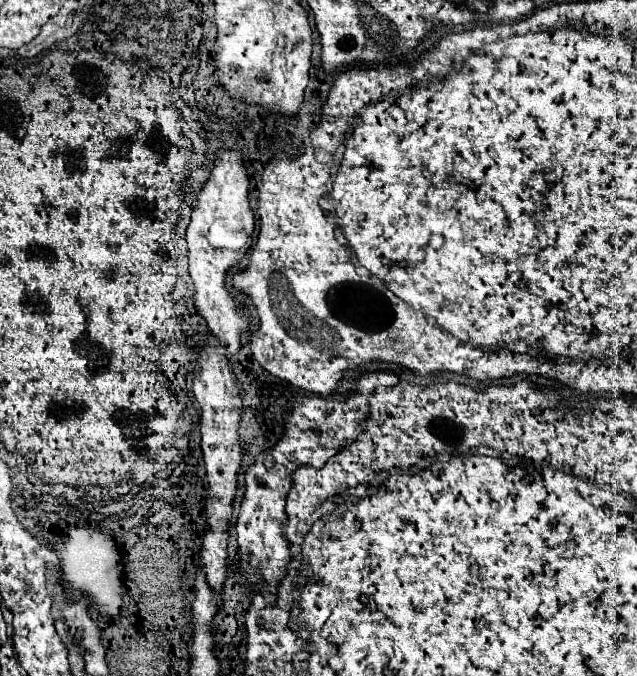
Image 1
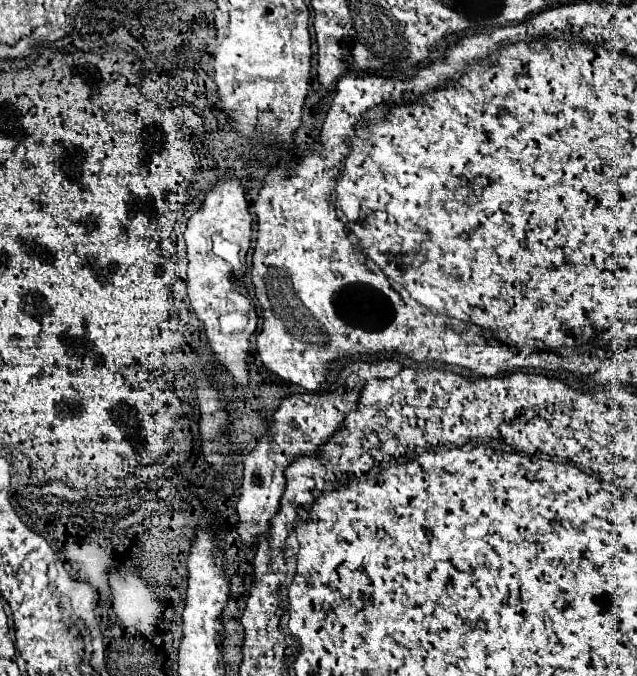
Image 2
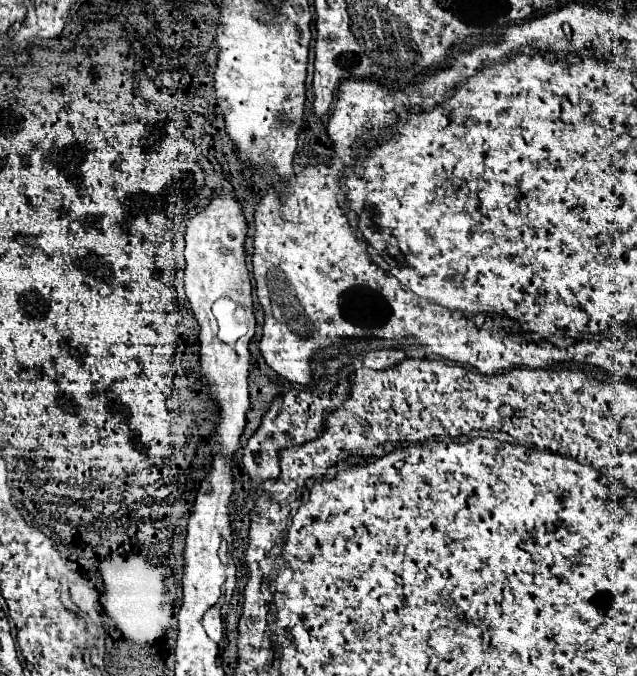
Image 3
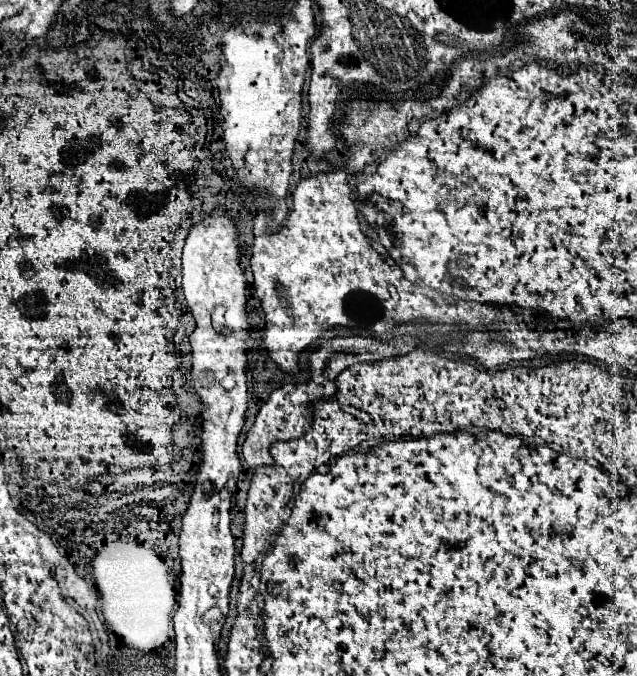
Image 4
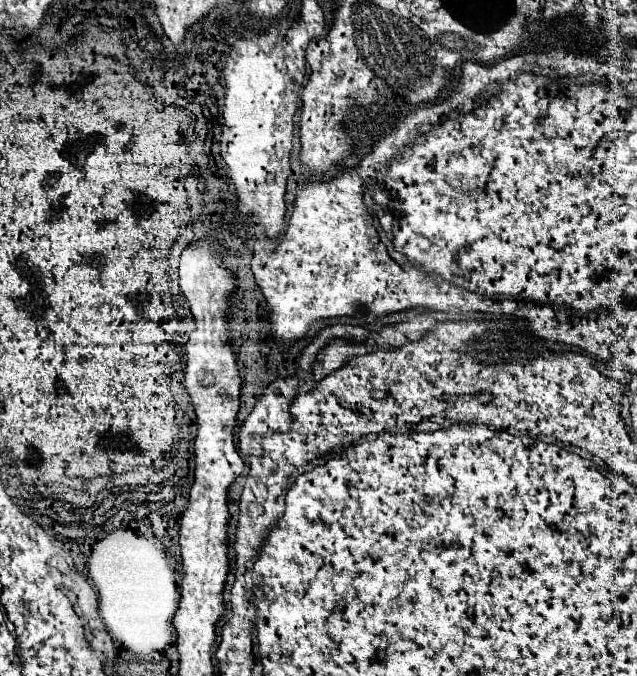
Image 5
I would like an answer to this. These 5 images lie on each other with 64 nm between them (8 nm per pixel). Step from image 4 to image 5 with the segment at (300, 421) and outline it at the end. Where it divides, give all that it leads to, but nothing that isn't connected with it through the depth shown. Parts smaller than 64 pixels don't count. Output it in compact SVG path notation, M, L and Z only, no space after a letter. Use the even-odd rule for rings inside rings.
M286 376L282 380L278 378L270 386L266 386L262 396L256 398L250 416L238 426L242 454L262 454L262 448L258 446L262 434L286 430L286 426L290 426L290 398L294 398L294 392L306 392L298 390L298 384L298 376Z

